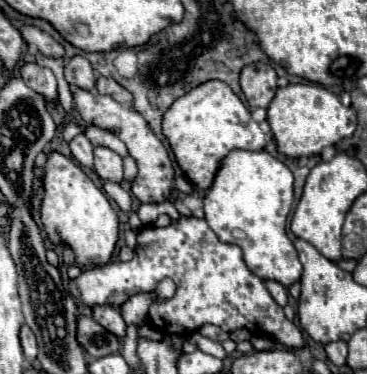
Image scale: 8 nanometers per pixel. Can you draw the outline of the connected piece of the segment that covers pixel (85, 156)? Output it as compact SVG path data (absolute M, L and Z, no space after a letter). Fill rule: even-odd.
M81 133L75 139L71 139L69 143L73 157L83 165L83 167L93 167L93 145L89 143L89 139Z

